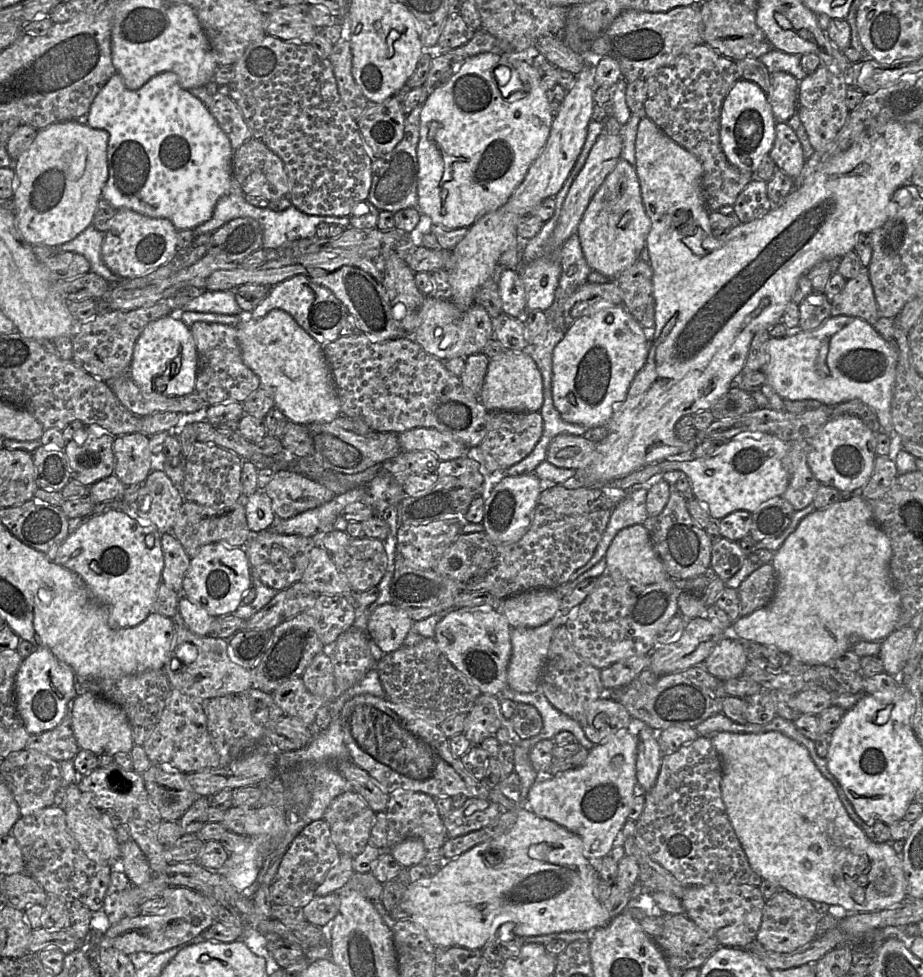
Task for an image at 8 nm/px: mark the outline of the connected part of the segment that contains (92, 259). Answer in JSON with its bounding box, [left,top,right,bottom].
[55,225,127,285]

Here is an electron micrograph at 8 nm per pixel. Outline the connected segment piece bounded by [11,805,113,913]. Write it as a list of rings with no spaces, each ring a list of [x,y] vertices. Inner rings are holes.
[[[52,805],[34,814],[21,816],[11,833],[22,851],[26,872],[48,894],[59,896],[68,904],[81,902],[92,913],[103,909],[113,866],[99,864],[87,857],[69,832],[65,812],[61,807]]]

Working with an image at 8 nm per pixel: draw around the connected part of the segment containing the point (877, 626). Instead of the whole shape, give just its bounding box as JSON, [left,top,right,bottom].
[731,492,901,665]

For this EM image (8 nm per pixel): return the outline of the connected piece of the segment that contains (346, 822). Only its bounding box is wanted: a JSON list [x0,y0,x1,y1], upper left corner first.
[323,791,376,858]

